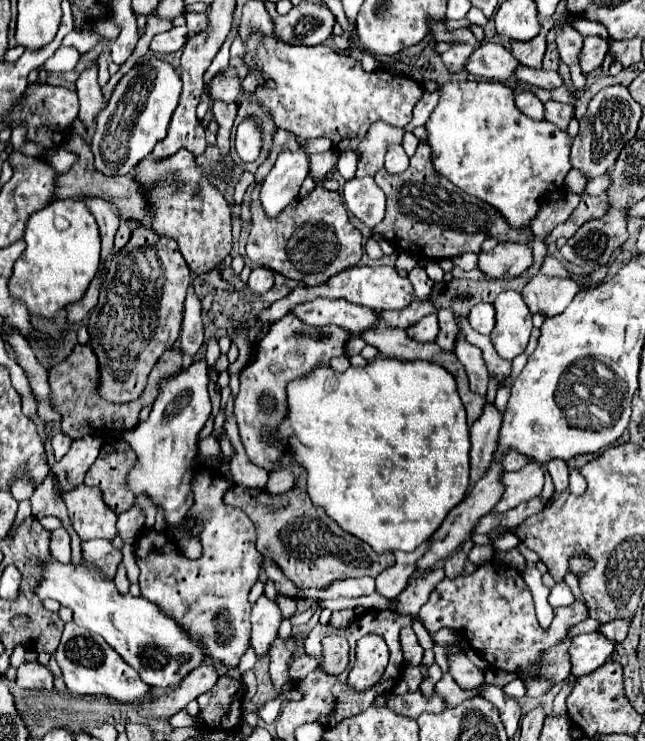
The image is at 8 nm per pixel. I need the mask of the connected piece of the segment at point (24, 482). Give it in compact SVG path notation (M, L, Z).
M17 476L17 480L11 484L11 494L15 500L29 500L33 494L35 486L27 476Z

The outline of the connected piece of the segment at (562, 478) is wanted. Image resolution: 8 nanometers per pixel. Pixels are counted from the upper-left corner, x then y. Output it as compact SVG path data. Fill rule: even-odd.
M549 460L547 462L547 472L551 474L553 482L555 482L555 490L561 494L567 490L567 484L569 484L569 468L567 468L567 462L565 460Z

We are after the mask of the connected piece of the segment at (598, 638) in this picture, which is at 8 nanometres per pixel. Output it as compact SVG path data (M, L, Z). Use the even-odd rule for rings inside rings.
M591 632L591 634L575 636L573 644L569 648L571 662L573 662L573 670L571 672L575 676L593 672L595 668L603 666L611 658L615 646L617 646L617 642L609 640L601 632Z

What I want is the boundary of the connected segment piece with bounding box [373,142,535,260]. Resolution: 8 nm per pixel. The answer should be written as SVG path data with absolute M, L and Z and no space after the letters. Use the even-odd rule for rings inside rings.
M427 142L417 146L417 154L411 158L411 166L403 174L389 174L385 168L379 170L374 180L387 196L387 212L381 224L373 228L375 234L381 234L395 248L429 260L455 258L467 252L479 252L483 240L497 238L499 242L533 242L535 234L525 234L515 228L509 228L509 222L503 214L491 204L465 194L461 188L451 184L433 168L433 154Z

